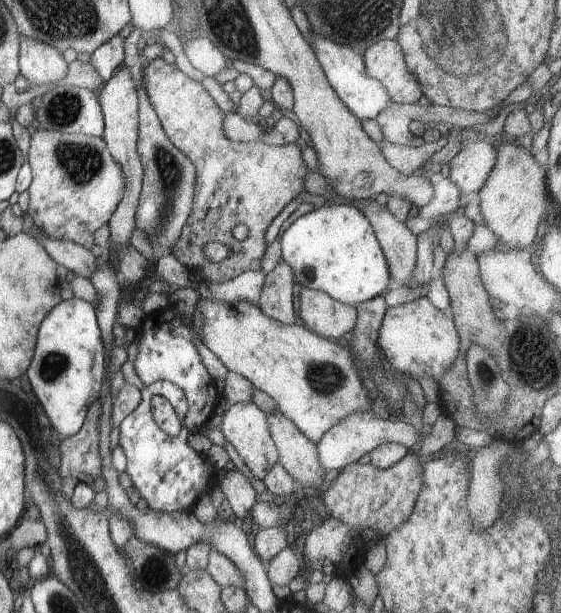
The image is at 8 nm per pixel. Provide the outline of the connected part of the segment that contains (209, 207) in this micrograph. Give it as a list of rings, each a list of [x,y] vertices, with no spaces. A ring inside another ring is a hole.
[[[161,57],[154,58],[145,63],[141,75],[149,104],[158,116],[166,137],[192,162],[195,171],[191,210],[170,252],[189,272],[198,270],[201,273],[200,279],[211,284],[231,280],[248,270],[260,270],[260,258],[267,246],[264,241],[266,228],[284,205],[303,190],[303,177],[308,169],[300,158],[300,149],[294,142],[275,146],[263,143],[260,139],[249,142],[230,141],[222,129],[225,112],[216,106],[215,99],[204,90],[200,82],[188,78],[174,63],[168,64]],[[237,223],[247,227],[247,236],[242,241],[236,241],[231,234],[231,229]],[[208,241],[225,245],[227,256],[218,262],[210,262],[202,253],[202,247]]]

